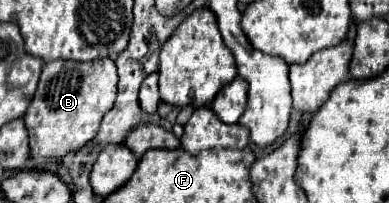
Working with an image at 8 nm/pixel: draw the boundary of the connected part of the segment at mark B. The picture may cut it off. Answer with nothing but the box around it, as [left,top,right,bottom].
[24,59,118,167]

